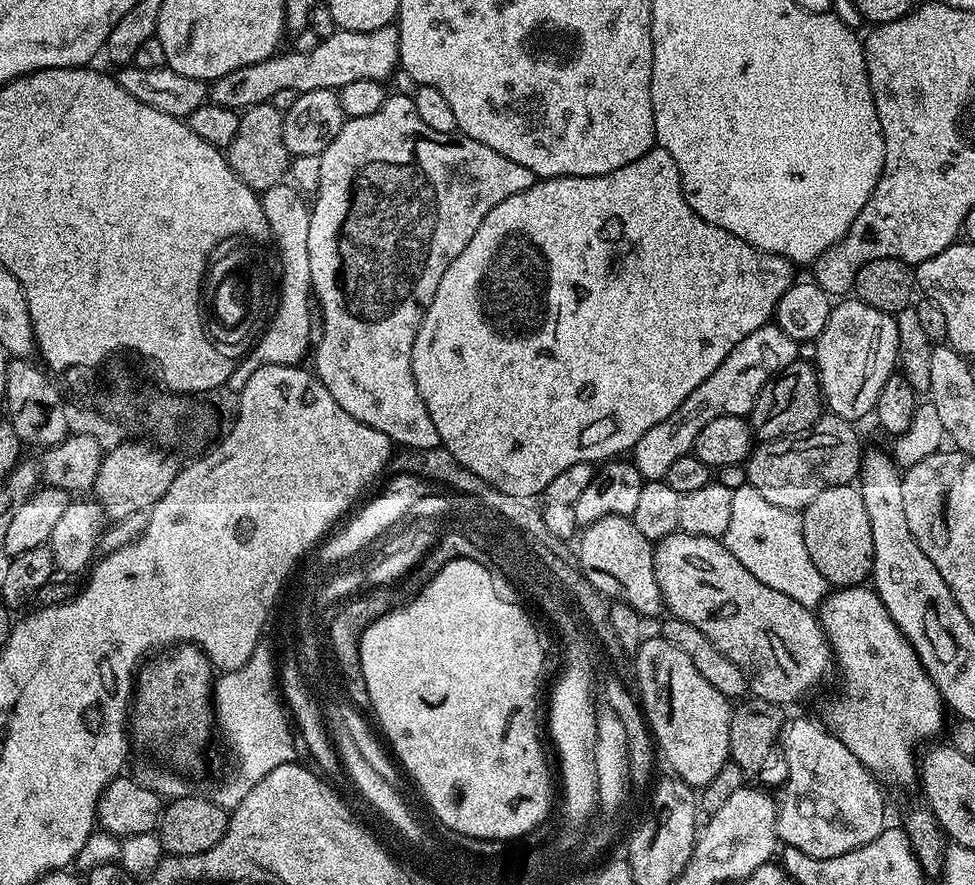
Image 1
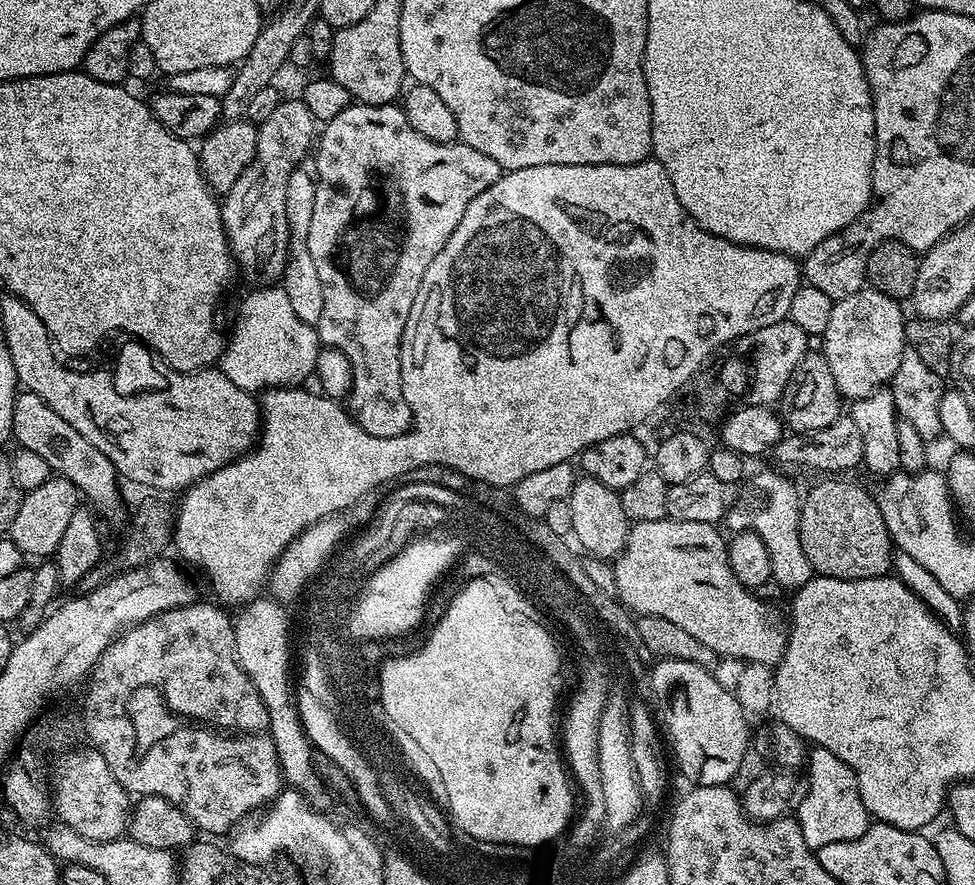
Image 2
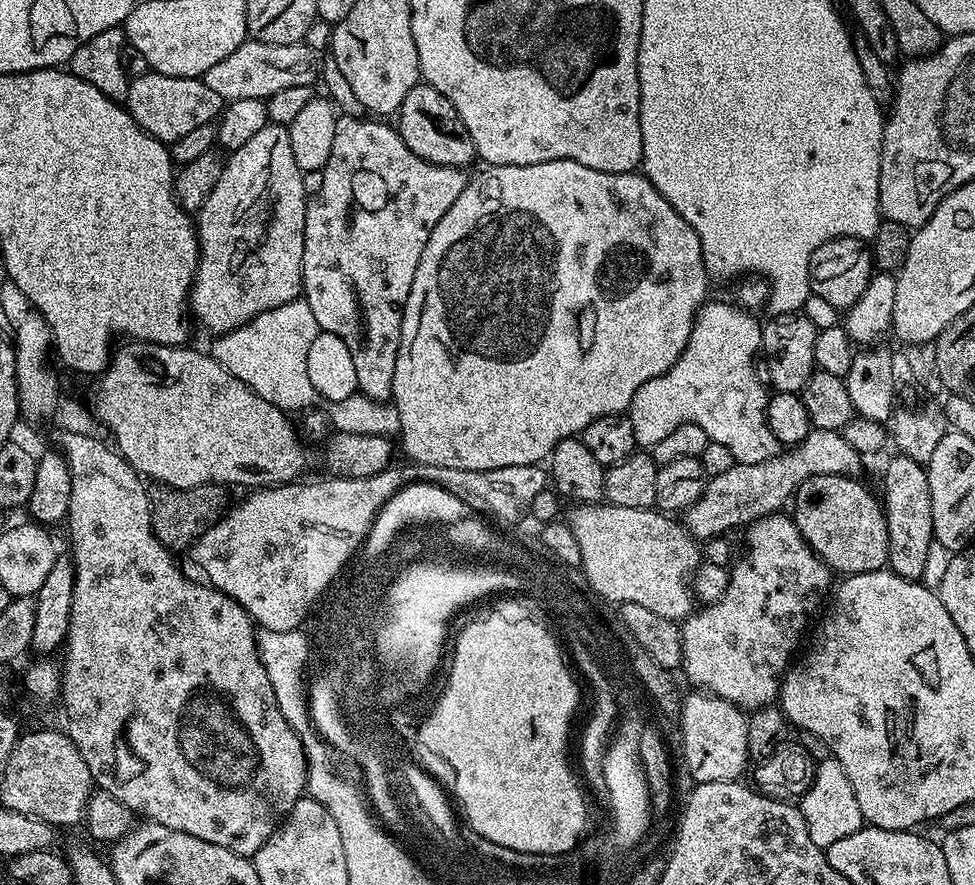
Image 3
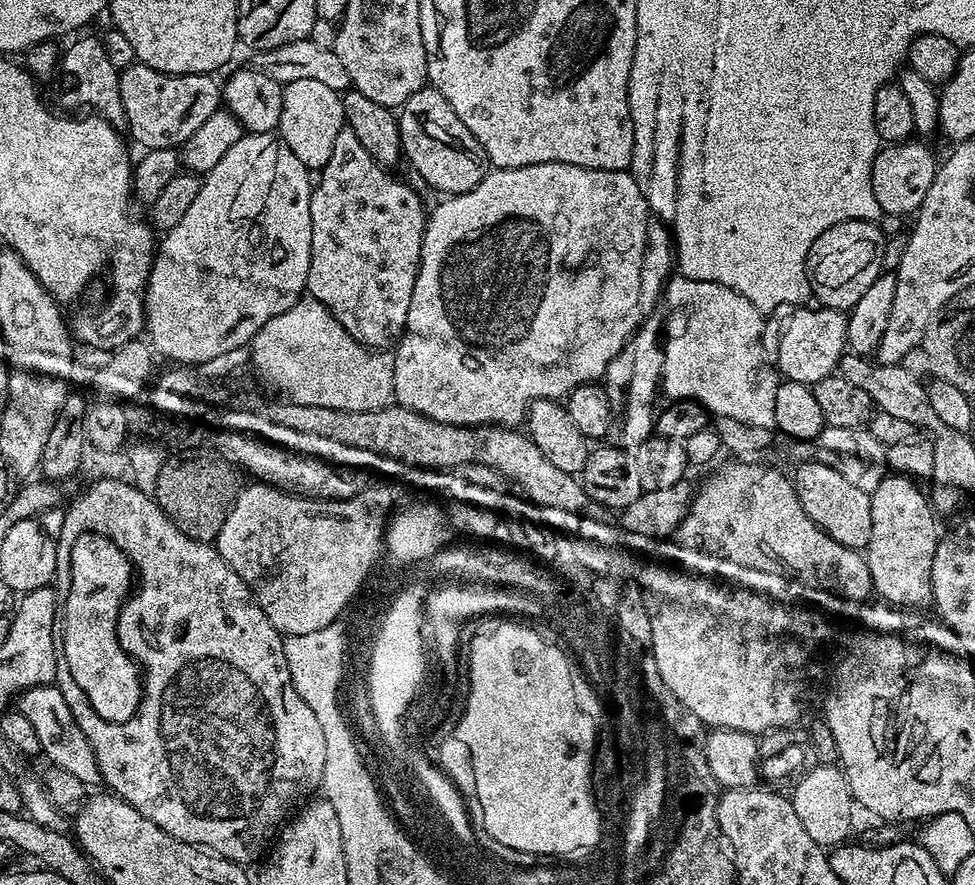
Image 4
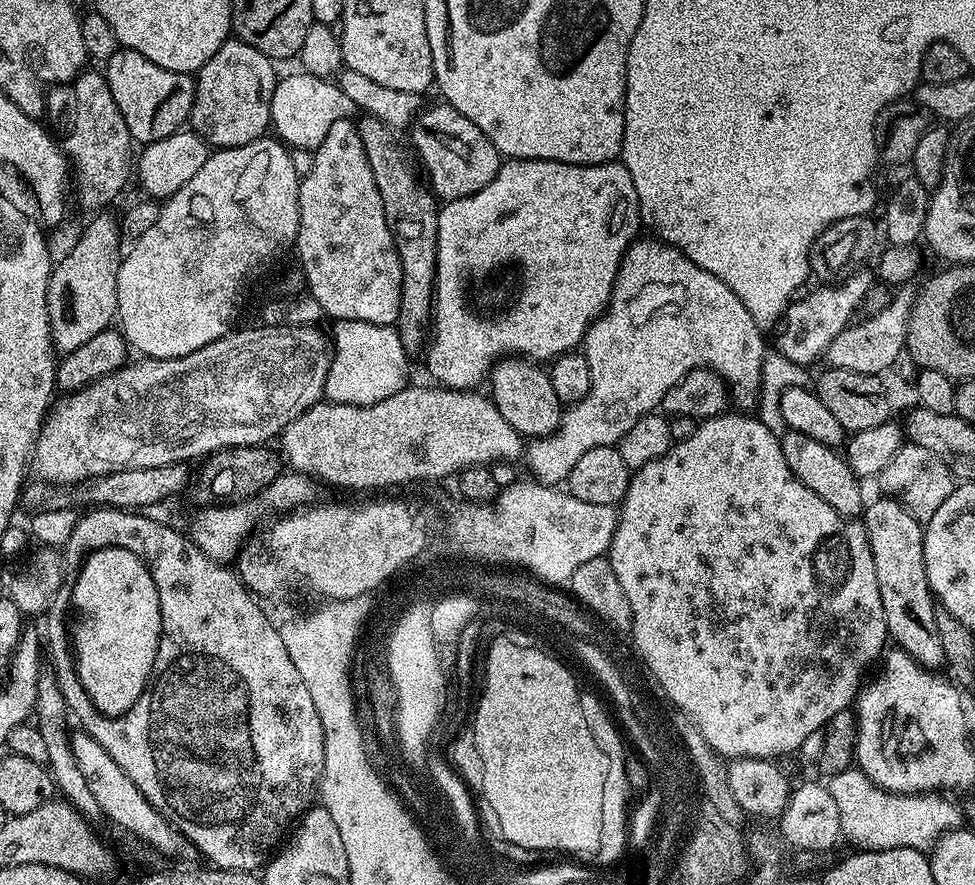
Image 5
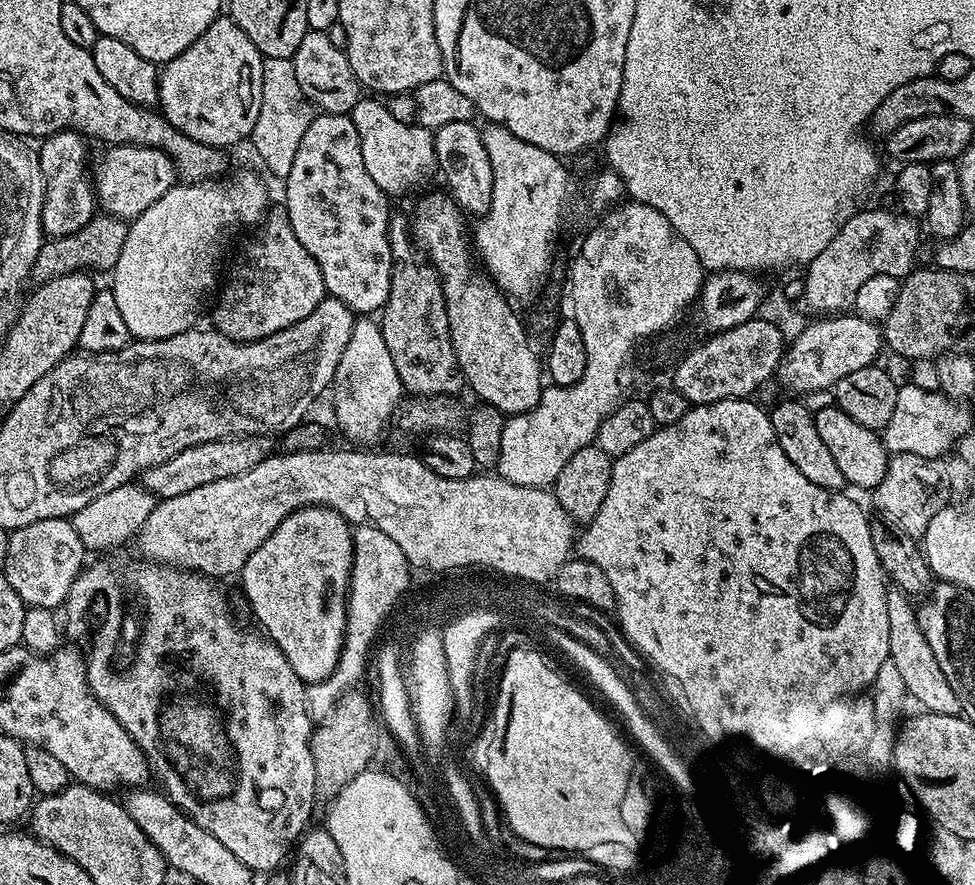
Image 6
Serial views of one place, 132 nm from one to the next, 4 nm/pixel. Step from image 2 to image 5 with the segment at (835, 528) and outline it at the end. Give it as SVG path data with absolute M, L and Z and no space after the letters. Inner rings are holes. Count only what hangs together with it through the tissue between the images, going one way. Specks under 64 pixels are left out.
M791 430L785 431L780 436L780 445L782 454L786 454L786 462L790 470L794 470L797 478L806 486L810 486L810 490L814 490L814 494L818 494L822 502L834 506L838 514L849 518L859 517L863 513L866 499L864 500L864 488L860 485L863 484L861 477L854 474L847 459L837 449L826 446L822 442L814 442L814 438Z

